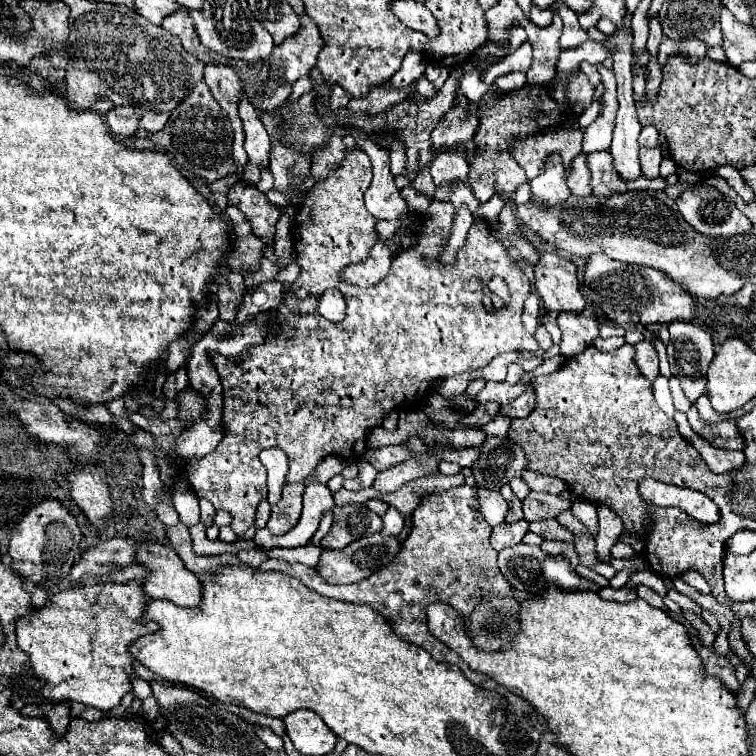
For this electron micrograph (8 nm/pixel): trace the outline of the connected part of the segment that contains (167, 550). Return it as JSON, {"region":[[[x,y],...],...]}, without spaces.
{"region":[[[142,542],[138,546],[136,552],[136,560],[148,568],[148,576],[144,578],[144,592],[148,596],[156,598],[168,598],[178,606],[188,606],[188,608],[196,608],[200,604],[200,580],[196,578],[196,574],[192,574],[180,560],[180,556],[176,554],[176,550],[172,546],[162,546],[156,542]]]}

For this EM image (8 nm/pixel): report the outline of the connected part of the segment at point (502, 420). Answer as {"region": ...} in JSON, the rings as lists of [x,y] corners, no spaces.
{"region":[[[498,412],[482,430],[486,436],[498,436],[498,438],[504,438],[508,436],[508,428],[510,428],[510,418],[504,416],[502,412]]]}

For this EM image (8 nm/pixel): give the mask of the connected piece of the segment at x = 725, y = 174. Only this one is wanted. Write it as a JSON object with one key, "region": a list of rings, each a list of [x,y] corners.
{"region":[[[720,166],[716,170],[716,174],[722,176],[746,202],[752,202],[752,190],[744,184],[744,180],[742,180],[742,176],[740,176],[740,172],[736,168],[732,168],[732,166]]]}

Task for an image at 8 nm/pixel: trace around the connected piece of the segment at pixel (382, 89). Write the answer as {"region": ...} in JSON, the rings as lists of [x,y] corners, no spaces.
{"region":[[[392,82],[376,84],[376,86],[370,88],[368,96],[352,98],[348,102],[348,108],[360,110],[360,112],[366,112],[366,114],[380,114],[380,112],[390,108],[390,102],[404,100],[404,96],[408,96],[408,92],[412,92],[412,84],[408,84],[406,88],[394,88]]]}

